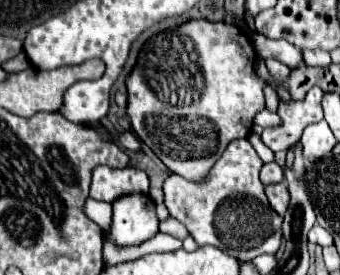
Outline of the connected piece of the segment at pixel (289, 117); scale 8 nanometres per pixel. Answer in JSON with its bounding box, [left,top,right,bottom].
[261,86,323,152]

